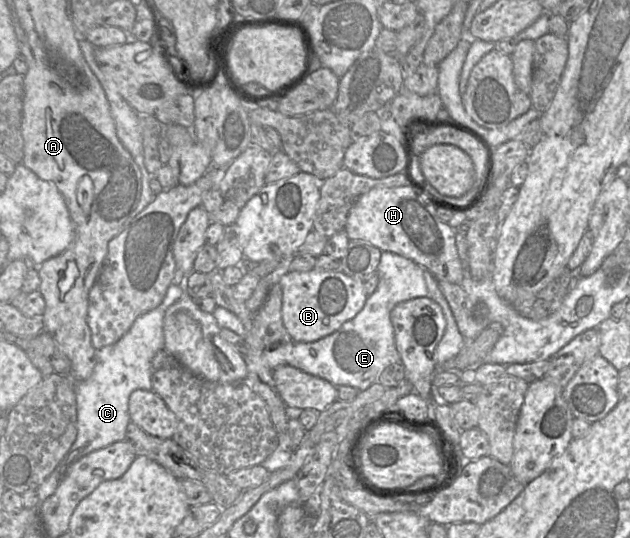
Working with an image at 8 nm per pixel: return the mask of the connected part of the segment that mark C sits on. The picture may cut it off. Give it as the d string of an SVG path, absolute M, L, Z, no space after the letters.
M171 284L161 304L136 318L128 332L116 343L95 352L91 376L73 384L76 396L77 435L67 455L36 489L40 502L51 496L68 468L81 457L126 439L130 422L128 400L135 390L152 390L151 363L155 354L164 349L163 320L165 311L183 295L183 288Z

